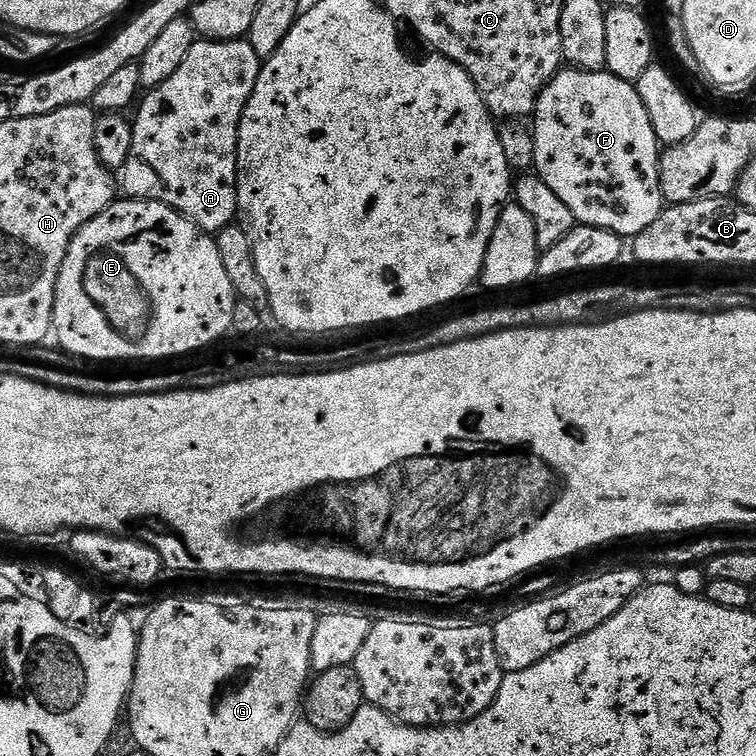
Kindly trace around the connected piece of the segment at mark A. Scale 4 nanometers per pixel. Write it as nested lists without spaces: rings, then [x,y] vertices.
[[[247,38],[196,39],[182,66],[162,86],[145,91],[135,109],[136,120],[131,121],[134,142],[130,142],[130,158],[126,158],[122,169],[123,195],[134,200],[162,202],[209,234],[230,226],[237,219],[238,130],[261,67],[262,57],[254,54],[254,46],[250,46]]]

